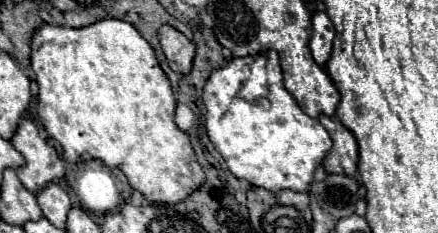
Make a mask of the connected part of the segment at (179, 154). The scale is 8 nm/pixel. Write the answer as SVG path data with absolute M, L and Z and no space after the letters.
M105 19L81 29L43 25L33 35L31 69L39 85L39 117L49 137L63 147L65 161L99 159L107 167L119 167L133 189L163 205L185 201L205 183L205 173L195 159L187 133L175 125L177 101L171 83L159 67L155 51L131 23Z

